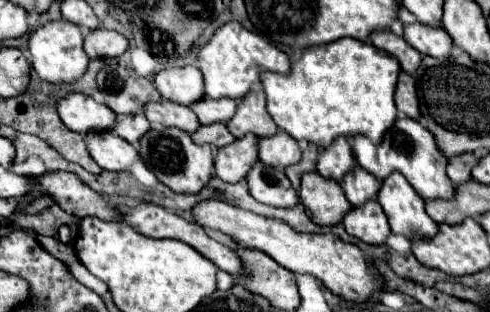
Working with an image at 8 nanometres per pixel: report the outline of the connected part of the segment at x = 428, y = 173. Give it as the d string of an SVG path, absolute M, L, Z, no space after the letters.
M397 118L393 126L385 132L381 144L373 144L365 136L353 136L351 140L353 140L353 154L357 158L357 164L367 172L371 172L373 176L377 176L379 180L387 178L391 172L401 172L421 198L425 200L453 198L455 186L445 174L447 158L441 156L441 152L437 152L437 144L433 144L433 134L427 128L423 128L417 120Z

